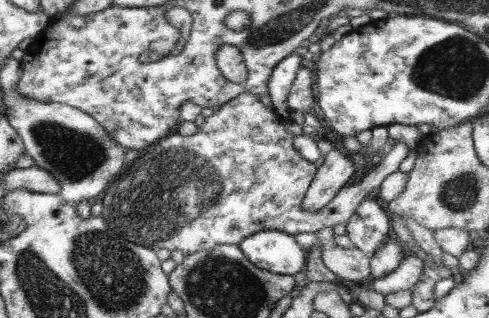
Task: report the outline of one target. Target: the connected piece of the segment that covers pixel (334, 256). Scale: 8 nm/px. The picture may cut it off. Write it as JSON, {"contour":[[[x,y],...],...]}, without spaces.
{"contour":[[[324,228],[316,233],[317,242],[321,247],[323,264],[336,274],[342,283],[370,282],[370,266],[368,257],[362,250],[352,248],[346,250],[337,246],[332,228]]]}

